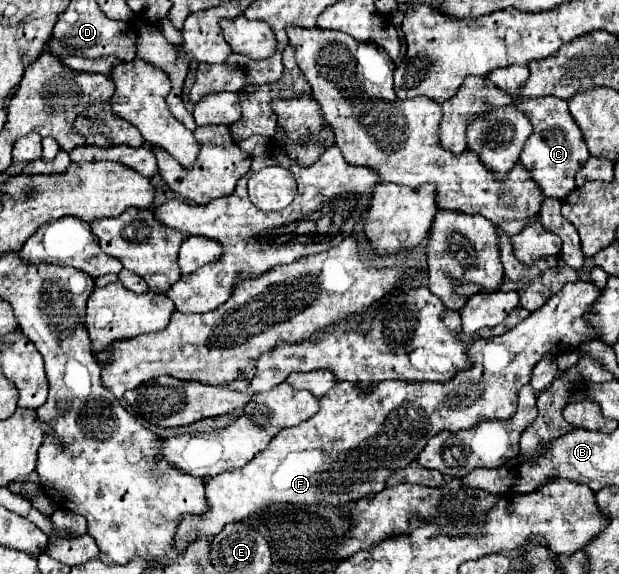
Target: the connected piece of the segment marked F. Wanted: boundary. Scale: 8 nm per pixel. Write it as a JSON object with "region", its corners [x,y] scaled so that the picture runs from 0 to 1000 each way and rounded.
{"region":[[[927,490],[914,493],[908,507],[901,507],[879,535],[856,545],[853,556],[837,563],[830,573],[817,577],[808,587],[772,591],[756,605],[756,618],[766,629],[759,646],[740,650],[727,667],[649,667],[649,664],[624,664],[614,667],[598,685],[582,685],[565,667],[543,667],[520,695],[517,716],[485,737],[481,744],[468,744],[452,751],[436,775],[417,789],[404,807],[391,817],[362,821],[346,834],[336,834],[333,869],[336,883],[323,897],[297,897],[288,911],[284,936],[281,936],[281,960],[297,963],[310,943],[320,936],[346,936],[352,932],[368,911],[397,908],[407,897],[420,894],[423,887],[443,876],[462,880],[562,880],[585,866],[601,866],[624,848],[627,831],[656,810],[662,810],[691,765],[711,751],[743,751],[759,747],[775,733],[788,730],[824,730],[834,720],[834,695],[843,671],[856,664],[856,650],[869,625],[882,611],[901,615],[921,608],[934,608],[937,598],[953,591],[966,591],[963,570],[950,563],[950,538],[963,528],[973,503],[963,500],[956,490]]]}

